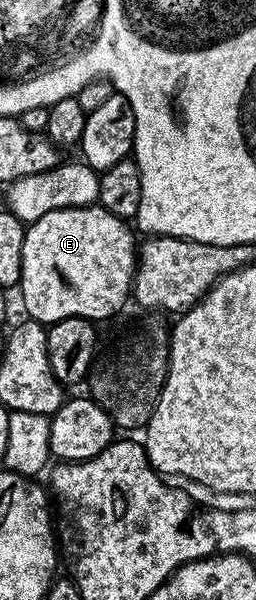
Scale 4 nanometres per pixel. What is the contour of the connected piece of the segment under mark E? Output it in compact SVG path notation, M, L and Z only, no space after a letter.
M84 205L51 211L32 222L25 230L23 263L21 264L21 301L30 318L48 327L68 317L86 317L100 323L113 317L121 304L131 297L133 270L137 267L138 242L133 242L134 230L126 221L111 215L102 205Z

